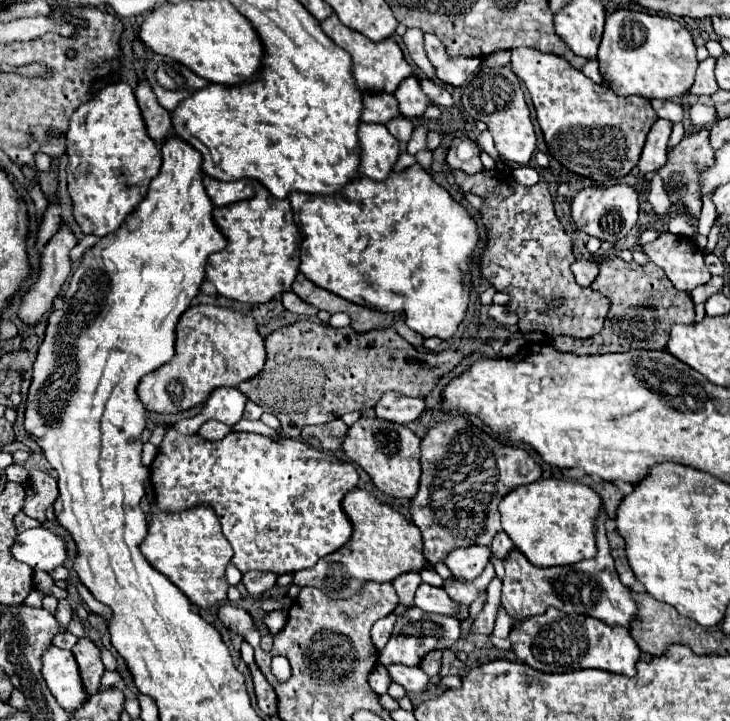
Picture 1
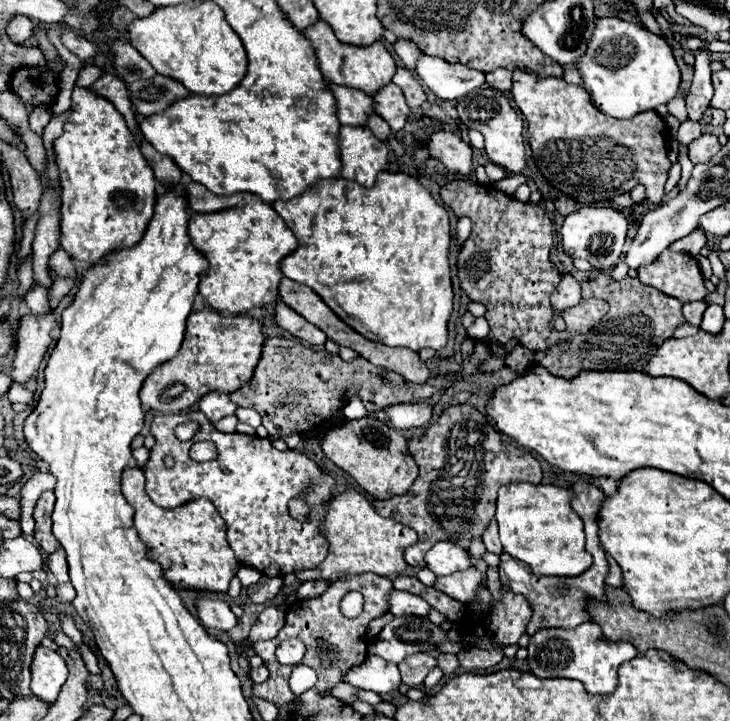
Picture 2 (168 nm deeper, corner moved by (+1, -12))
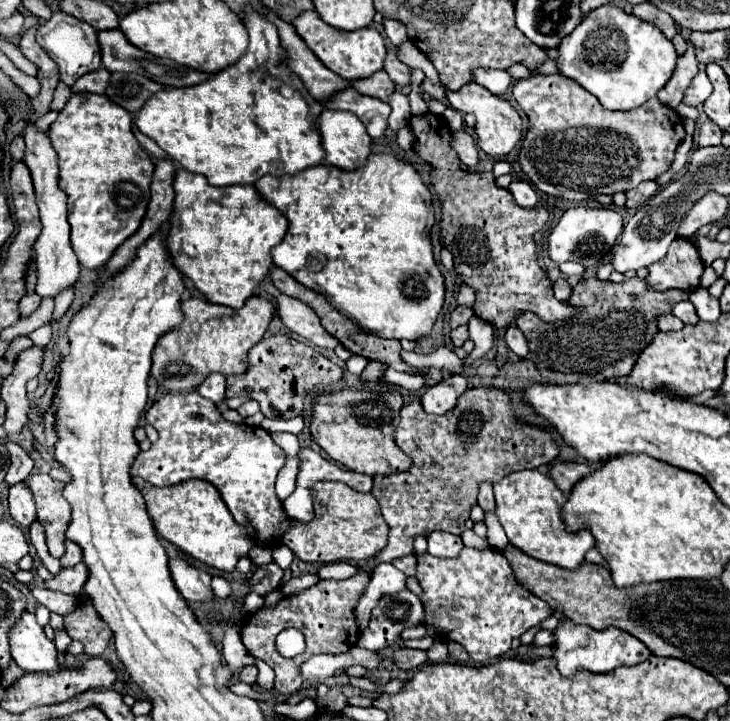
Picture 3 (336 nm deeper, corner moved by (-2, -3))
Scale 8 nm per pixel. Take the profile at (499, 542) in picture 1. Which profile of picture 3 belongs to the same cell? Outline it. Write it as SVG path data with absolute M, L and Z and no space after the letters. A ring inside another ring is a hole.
M488 481L480 483L478 505L480 505L484 511L494 511L494 495L492 495L492 483L488 483Z

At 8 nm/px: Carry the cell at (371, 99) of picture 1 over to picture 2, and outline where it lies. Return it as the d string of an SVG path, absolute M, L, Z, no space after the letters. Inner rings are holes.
M329 84L335 100L337 100L337 108L339 108L339 122L345 126L365 126L369 116L375 114L375 100L365 94L365 92L357 92L345 86L335 86Z

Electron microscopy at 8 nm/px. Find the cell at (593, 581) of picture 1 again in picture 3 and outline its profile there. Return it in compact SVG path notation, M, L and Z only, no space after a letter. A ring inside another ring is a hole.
M556 461L552 467L550 467L550 477L554 479L556 487L562 491L562 493L568 493L574 483L578 483L582 477L586 477L590 473L588 465L584 463L570 463L570 461Z

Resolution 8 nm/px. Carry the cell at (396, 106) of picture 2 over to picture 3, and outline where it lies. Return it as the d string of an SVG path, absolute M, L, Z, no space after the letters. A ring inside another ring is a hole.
M376 71L376 75L370 75L368 79L358 79L352 83L352 87L364 95L378 97L388 101L390 93L394 93L394 83L390 81L386 71Z

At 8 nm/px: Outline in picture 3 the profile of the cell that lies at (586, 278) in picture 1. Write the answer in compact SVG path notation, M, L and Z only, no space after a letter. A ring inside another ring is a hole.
M558 279L558 281L552 285L552 289L554 289L554 295L556 295L558 301L568 301L568 297L570 297L570 293L572 293L570 285L566 283L566 279Z

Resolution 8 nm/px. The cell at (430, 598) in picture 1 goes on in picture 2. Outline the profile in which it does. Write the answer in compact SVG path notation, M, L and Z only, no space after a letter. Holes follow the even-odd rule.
M393 590L391 594L391 614L395 616L419 616L419 618L427 618L429 616L431 606L415 594L409 592L397 592Z

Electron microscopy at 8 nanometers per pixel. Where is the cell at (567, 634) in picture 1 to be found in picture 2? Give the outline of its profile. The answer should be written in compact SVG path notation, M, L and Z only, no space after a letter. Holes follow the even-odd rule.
M585 622L575 630L561 628L541 628L529 638L529 670L539 678L573 678L585 684L593 694L611 694L619 680L617 670L625 660L637 656L633 644L627 642L607 642L601 626L595 622Z

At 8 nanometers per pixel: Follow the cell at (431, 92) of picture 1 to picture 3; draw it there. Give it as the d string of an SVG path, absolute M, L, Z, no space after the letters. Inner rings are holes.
M388 53L386 55L386 61L384 61L384 71L390 75L390 79L400 85L400 87L406 87L410 83L410 69L398 61L396 53Z

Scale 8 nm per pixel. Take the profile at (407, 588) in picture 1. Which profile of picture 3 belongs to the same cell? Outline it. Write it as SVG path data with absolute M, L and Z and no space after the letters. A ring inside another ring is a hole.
M404 555L400 559L394 559L392 565L398 567L404 575L416 575L416 555Z

